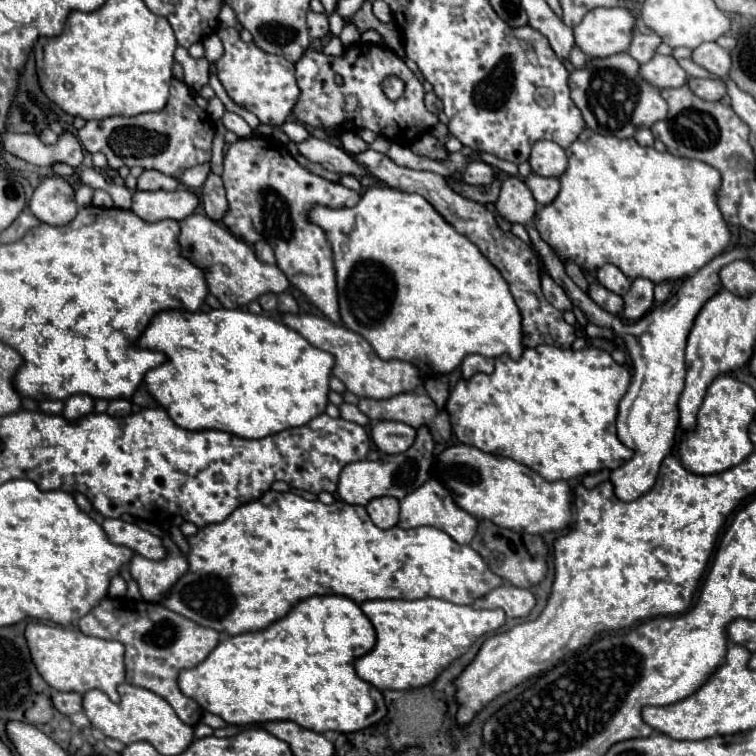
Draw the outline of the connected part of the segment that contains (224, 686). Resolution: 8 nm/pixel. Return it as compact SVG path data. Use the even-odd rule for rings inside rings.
M309 597L297 603L287 617L263 631L223 639L203 663L181 671L179 689L183 695L195 699L205 711L223 717L229 725L243 727L271 721L293 721L317 733L355 733L375 725L387 715L381 691L359 679L355 673L355 661L375 647L375 639L371 621L349 597Z

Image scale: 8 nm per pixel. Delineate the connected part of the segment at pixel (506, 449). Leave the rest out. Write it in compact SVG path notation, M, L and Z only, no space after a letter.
M539 345L533 349L527 347L521 361L513 361L509 355L499 355L495 359L495 371L491 373L491 385L489 375L485 373L477 373L469 381L461 379L451 391L445 409L451 415L453 433L461 443L523 463L547 481L561 481L601 469L617 469L633 457L633 451L617 439L615 431L617 407L629 383L629 371L615 363L603 349L585 347L575 351L555 345Z

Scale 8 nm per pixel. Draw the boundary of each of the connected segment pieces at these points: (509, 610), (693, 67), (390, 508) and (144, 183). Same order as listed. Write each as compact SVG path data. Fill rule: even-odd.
M501 585L491 593L479 597L473 603L475 609L497 609L501 607L507 617L527 617L535 607L535 597L529 589L519 589L513 585Z
M681 59L679 61L679 65L689 73L689 77L707 77L707 79L717 79L717 75L713 75L713 73L709 73L707 69L703 69L703 67L699 67L697 63L693 63L691 59Z
M377 497L369 501L365 509L379 529L391 529L399 521L399 501L395 497Z
M143 171L137 179L137 189L143 189L143 191L175 191L177 189L177 181L169 175L163 175L159 171Z

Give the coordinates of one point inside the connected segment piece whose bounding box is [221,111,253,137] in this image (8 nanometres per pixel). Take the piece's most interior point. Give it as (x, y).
(238, 125)

